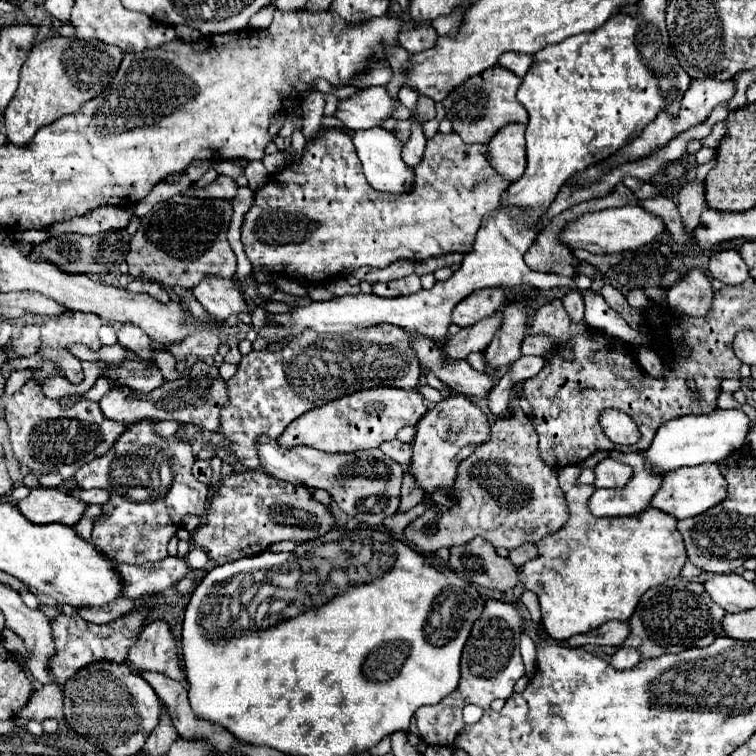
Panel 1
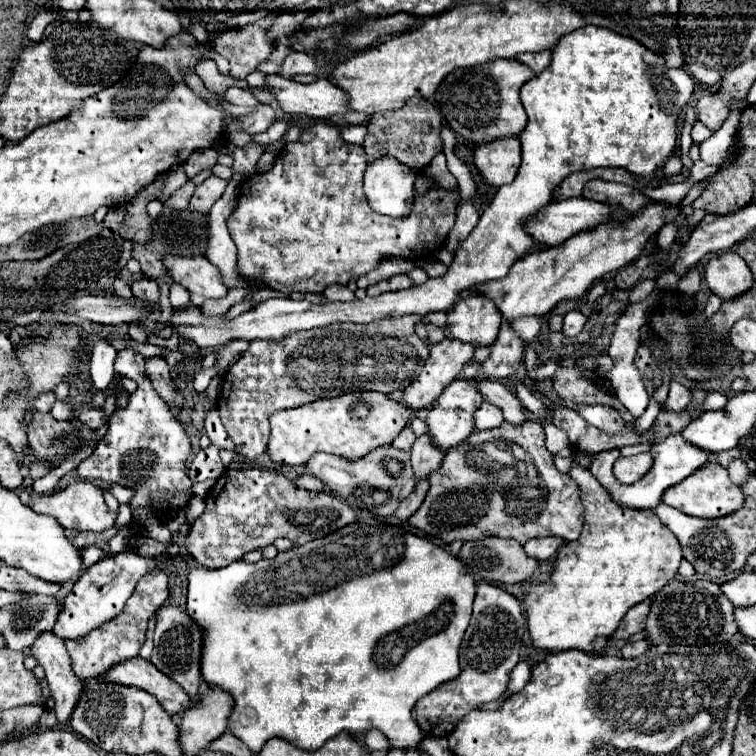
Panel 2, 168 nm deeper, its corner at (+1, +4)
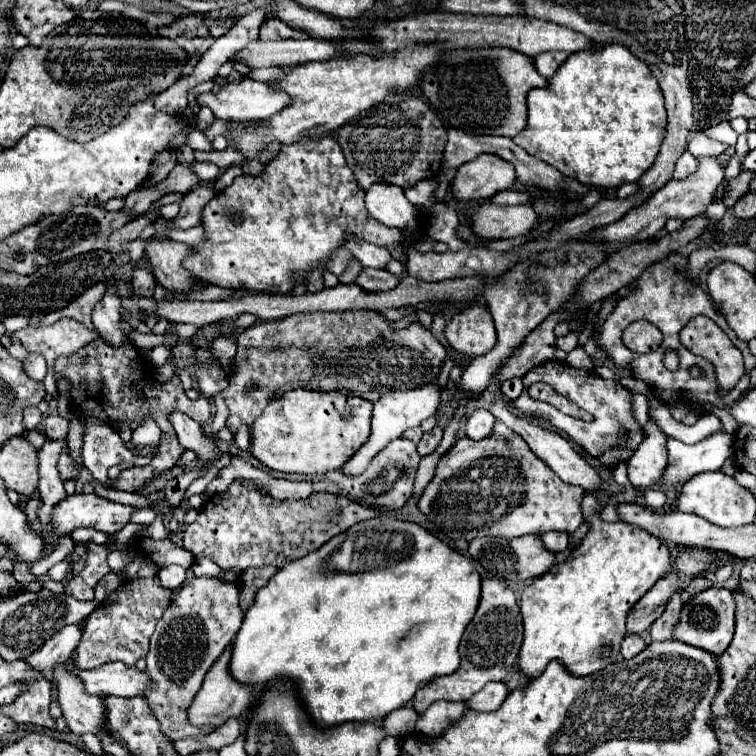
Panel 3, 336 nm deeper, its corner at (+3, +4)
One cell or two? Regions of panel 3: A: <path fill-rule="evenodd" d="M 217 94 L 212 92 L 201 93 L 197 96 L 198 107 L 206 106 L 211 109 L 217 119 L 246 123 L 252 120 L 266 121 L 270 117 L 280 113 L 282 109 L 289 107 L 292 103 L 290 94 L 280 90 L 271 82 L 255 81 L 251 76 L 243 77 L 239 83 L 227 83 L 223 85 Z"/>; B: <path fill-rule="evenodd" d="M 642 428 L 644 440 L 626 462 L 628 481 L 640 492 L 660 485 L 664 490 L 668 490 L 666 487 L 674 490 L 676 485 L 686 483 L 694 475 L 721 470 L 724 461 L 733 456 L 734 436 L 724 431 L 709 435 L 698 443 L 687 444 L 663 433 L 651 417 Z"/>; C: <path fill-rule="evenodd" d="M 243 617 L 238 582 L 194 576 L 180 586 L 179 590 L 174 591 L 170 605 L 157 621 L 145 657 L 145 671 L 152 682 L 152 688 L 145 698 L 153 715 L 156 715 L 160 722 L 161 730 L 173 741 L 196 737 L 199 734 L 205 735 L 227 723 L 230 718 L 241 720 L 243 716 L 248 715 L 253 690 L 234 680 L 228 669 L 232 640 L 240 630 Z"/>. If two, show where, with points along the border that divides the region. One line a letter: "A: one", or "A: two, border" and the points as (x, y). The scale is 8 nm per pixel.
A: one
B: two, border (667, 436), (667, 462), (661, 475), (661, 484)
C: two, border (230, 646), (206, 671), (201, 685), (186, 709), (186, 717), (194, 726), (211, 729)

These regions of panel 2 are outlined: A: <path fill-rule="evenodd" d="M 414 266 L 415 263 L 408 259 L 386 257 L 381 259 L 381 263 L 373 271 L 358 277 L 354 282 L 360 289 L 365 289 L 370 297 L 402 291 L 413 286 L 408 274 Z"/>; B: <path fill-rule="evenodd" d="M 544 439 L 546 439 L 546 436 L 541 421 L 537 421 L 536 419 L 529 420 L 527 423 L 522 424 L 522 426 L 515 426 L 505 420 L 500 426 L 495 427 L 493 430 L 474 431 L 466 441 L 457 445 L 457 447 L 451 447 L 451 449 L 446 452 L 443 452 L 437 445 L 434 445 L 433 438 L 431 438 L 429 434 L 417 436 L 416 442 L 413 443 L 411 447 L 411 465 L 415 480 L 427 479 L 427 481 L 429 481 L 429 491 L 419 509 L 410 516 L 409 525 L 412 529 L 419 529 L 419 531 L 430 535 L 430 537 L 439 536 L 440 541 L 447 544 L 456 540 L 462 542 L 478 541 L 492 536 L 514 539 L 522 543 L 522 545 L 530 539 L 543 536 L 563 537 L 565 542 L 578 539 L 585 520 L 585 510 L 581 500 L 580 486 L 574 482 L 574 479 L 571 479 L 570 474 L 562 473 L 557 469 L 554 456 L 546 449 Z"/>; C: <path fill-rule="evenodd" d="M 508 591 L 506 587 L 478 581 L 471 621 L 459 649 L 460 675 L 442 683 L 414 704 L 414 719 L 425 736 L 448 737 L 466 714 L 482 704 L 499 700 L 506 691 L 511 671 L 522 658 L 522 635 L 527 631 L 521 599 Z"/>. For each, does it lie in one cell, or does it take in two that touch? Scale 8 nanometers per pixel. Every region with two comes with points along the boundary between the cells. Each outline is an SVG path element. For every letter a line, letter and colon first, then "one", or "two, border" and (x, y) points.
A: two, border (407, 275), (405, 273), (394, 274), (384, 280), (373, 282), (365, 289)
B: two, border (445, 452), (442, 455), (438, 468), (427, 478)
C: one

